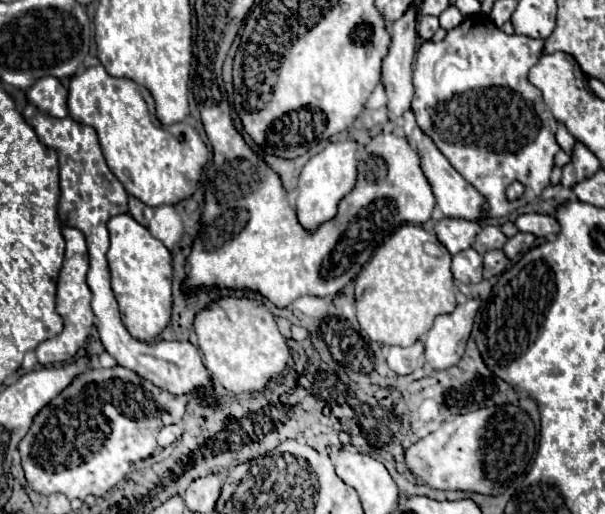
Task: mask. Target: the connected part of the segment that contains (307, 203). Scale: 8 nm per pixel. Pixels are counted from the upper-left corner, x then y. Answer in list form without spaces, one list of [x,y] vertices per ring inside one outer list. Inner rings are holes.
[[[341,141],[329,143],[319,155],[311,157],[299,175],[297,197],[295,197],[295,213],[305,231],[315,231],[325,221],[337,215],[339,201],[355,187],[357,177],[357,159],[355,159],[357,143],[355,141]]]

